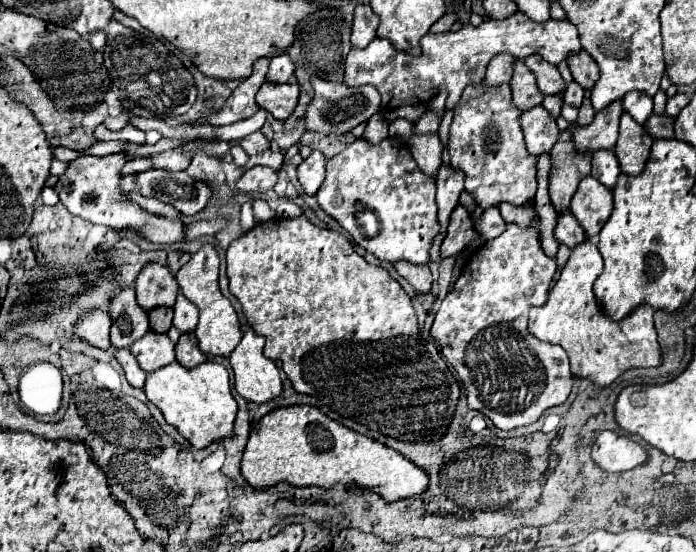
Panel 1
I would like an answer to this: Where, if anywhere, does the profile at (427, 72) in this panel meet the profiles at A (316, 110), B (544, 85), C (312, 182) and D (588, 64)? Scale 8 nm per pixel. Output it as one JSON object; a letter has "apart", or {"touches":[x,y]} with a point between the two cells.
{"A":{"touches":[367,84]},"B":{"touches":[541,57]},"C":"apart","D":{"touches":[571,53]}}

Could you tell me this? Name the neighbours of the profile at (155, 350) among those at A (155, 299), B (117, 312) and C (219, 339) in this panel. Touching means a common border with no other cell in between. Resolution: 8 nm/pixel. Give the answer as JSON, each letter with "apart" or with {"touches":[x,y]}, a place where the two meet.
{"A":"apart","B":{"touches":[140,337]},"C":"apart"}

